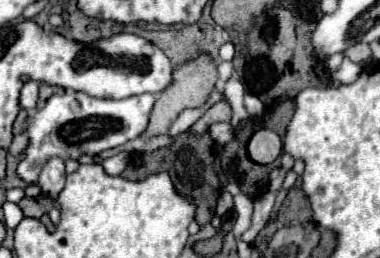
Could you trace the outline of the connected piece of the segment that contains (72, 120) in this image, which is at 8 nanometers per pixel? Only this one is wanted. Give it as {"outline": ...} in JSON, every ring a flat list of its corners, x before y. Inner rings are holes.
{"outline":[[67,89,63,95,53,95,47,103,25,121,25,133,29,143,25,147,25,157,17,165,17,175,33,185,39,179,43,165,51,157,79,159,81,153,97,155,105,149,113,149,125,145,131,139,137,139,149,125,149,115,155,105,155,95,143,93,127,99,99,99,91,97,83,91],[93,117,93,119,91,119]]}

